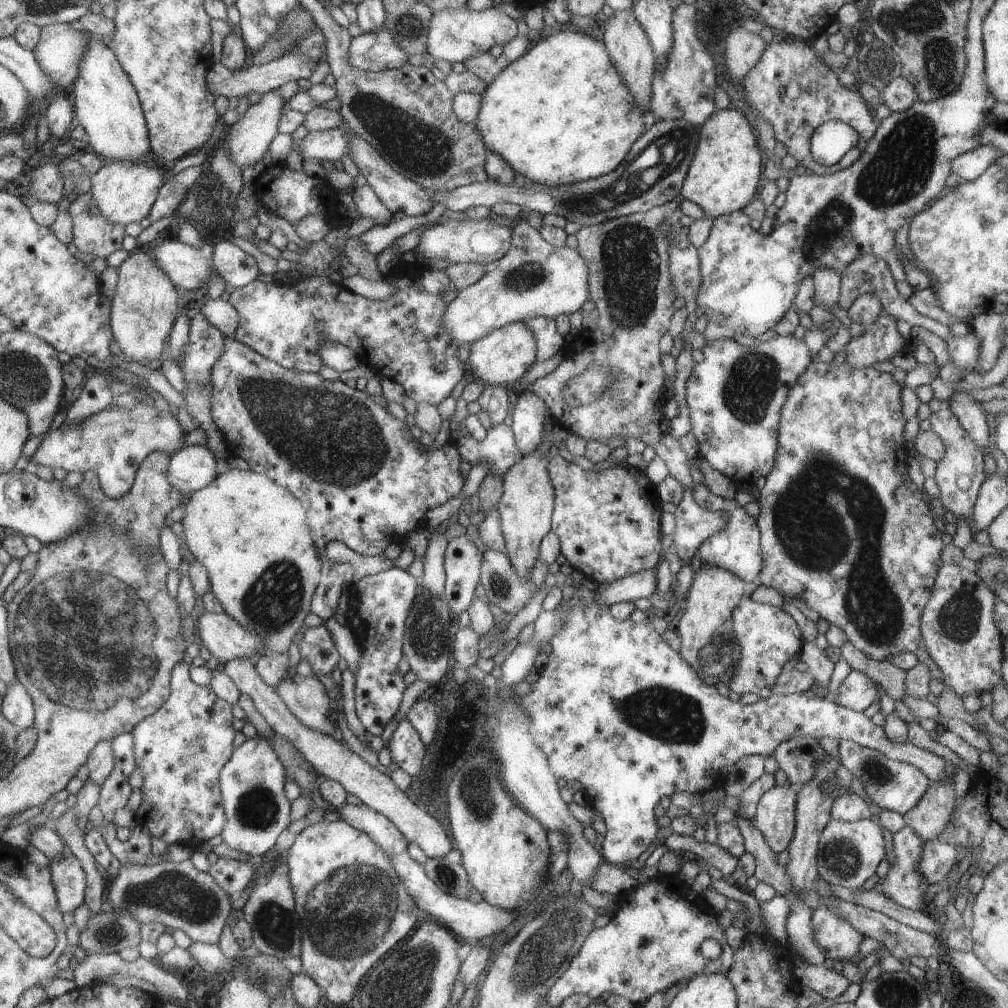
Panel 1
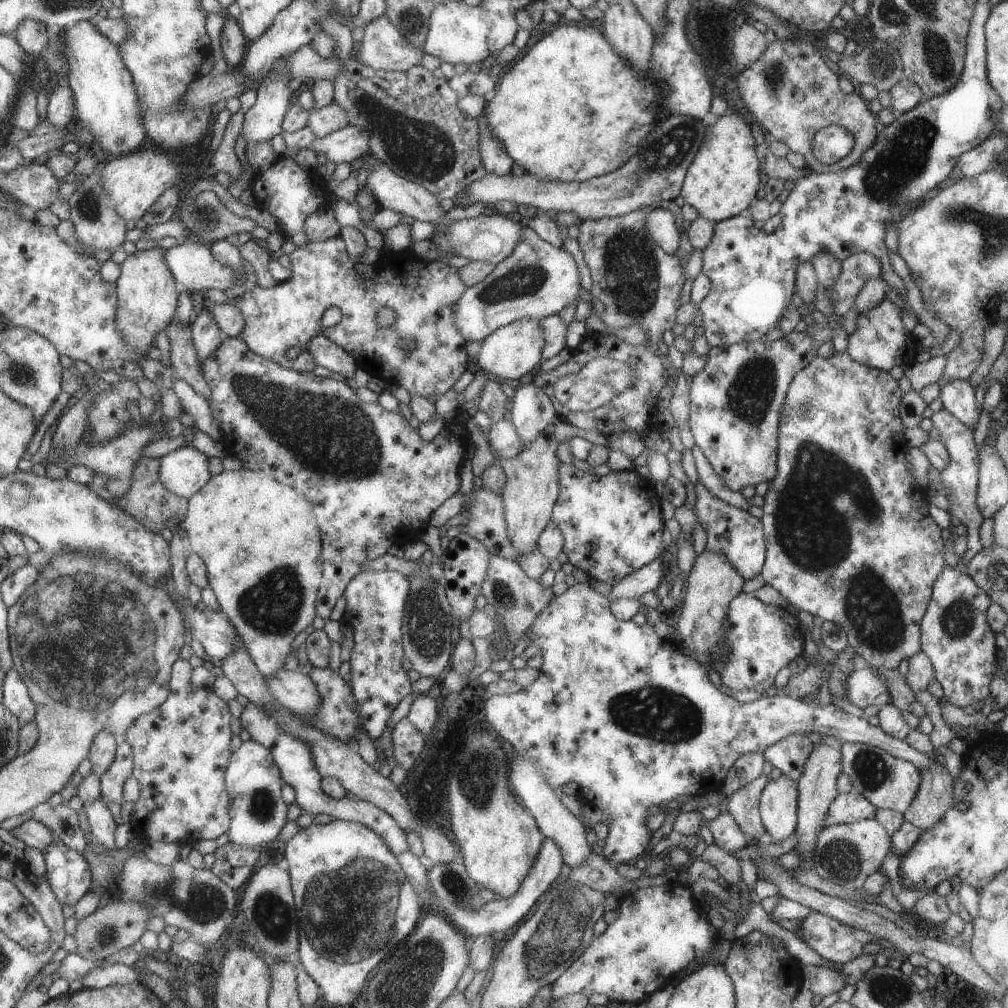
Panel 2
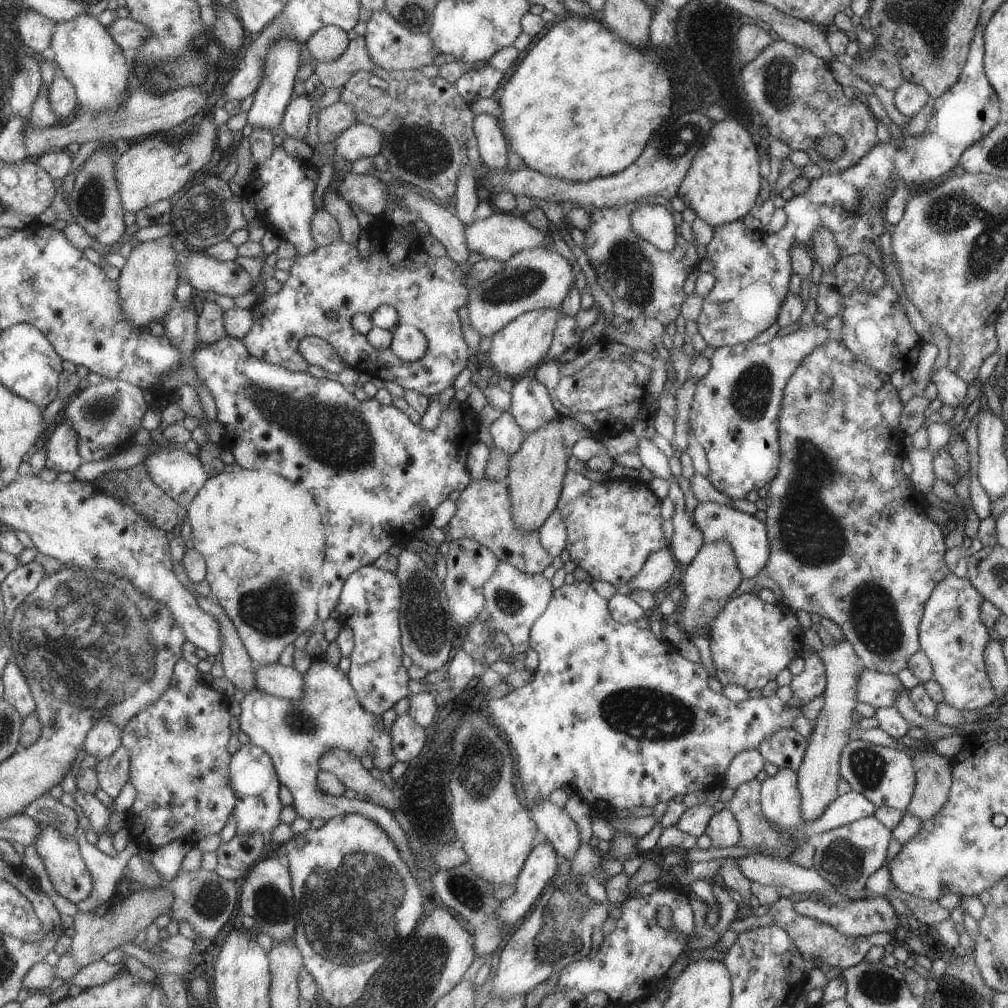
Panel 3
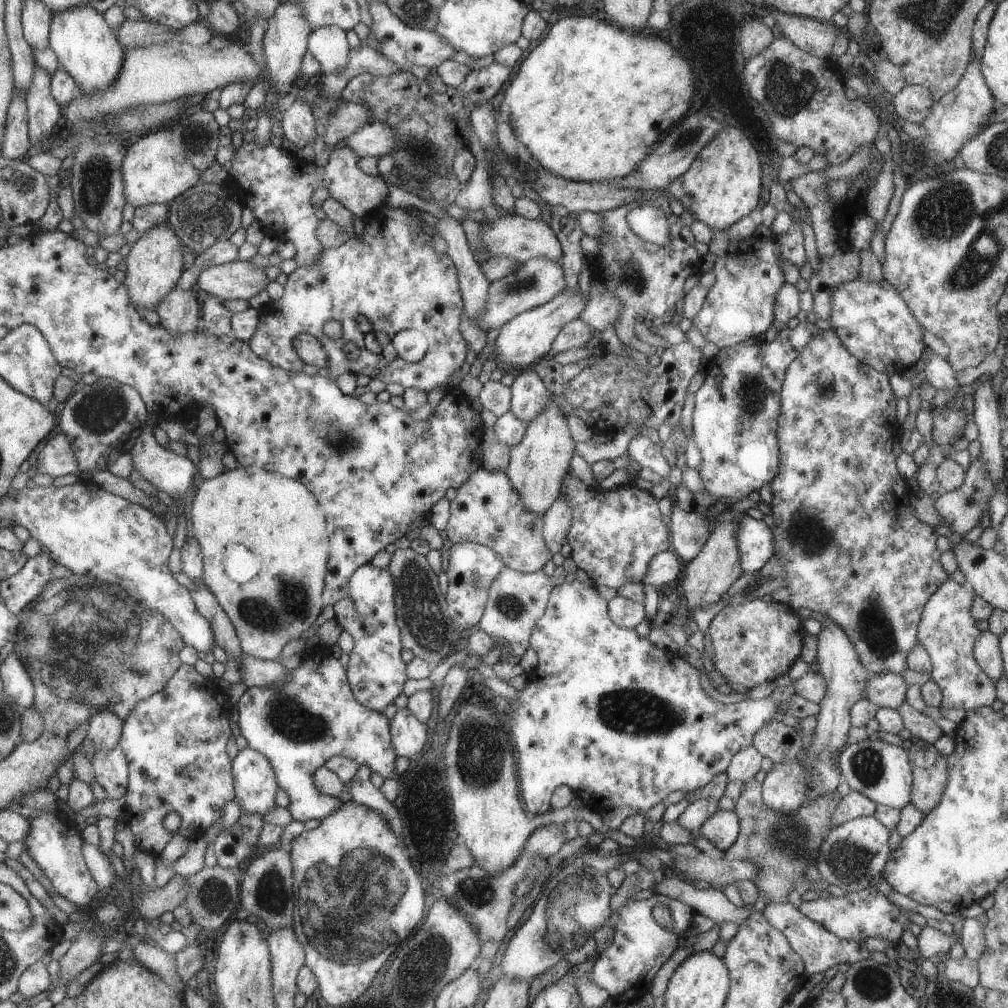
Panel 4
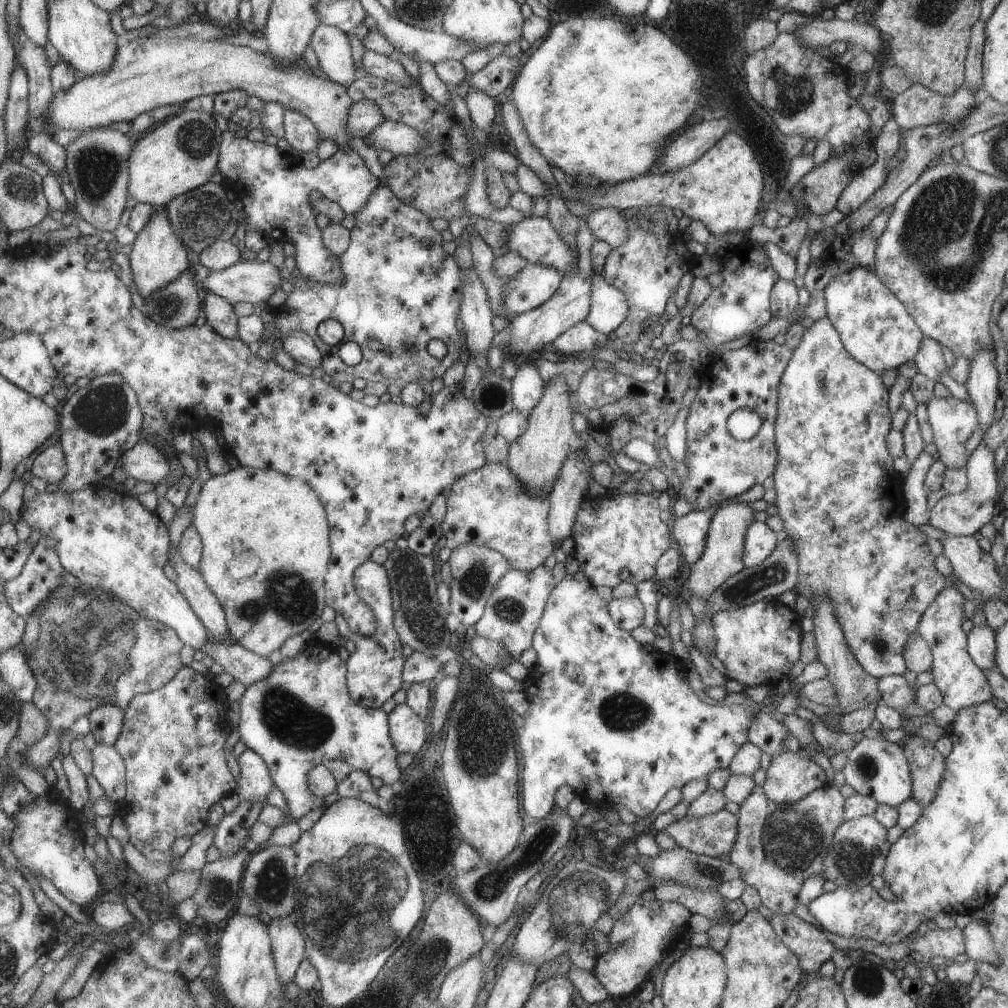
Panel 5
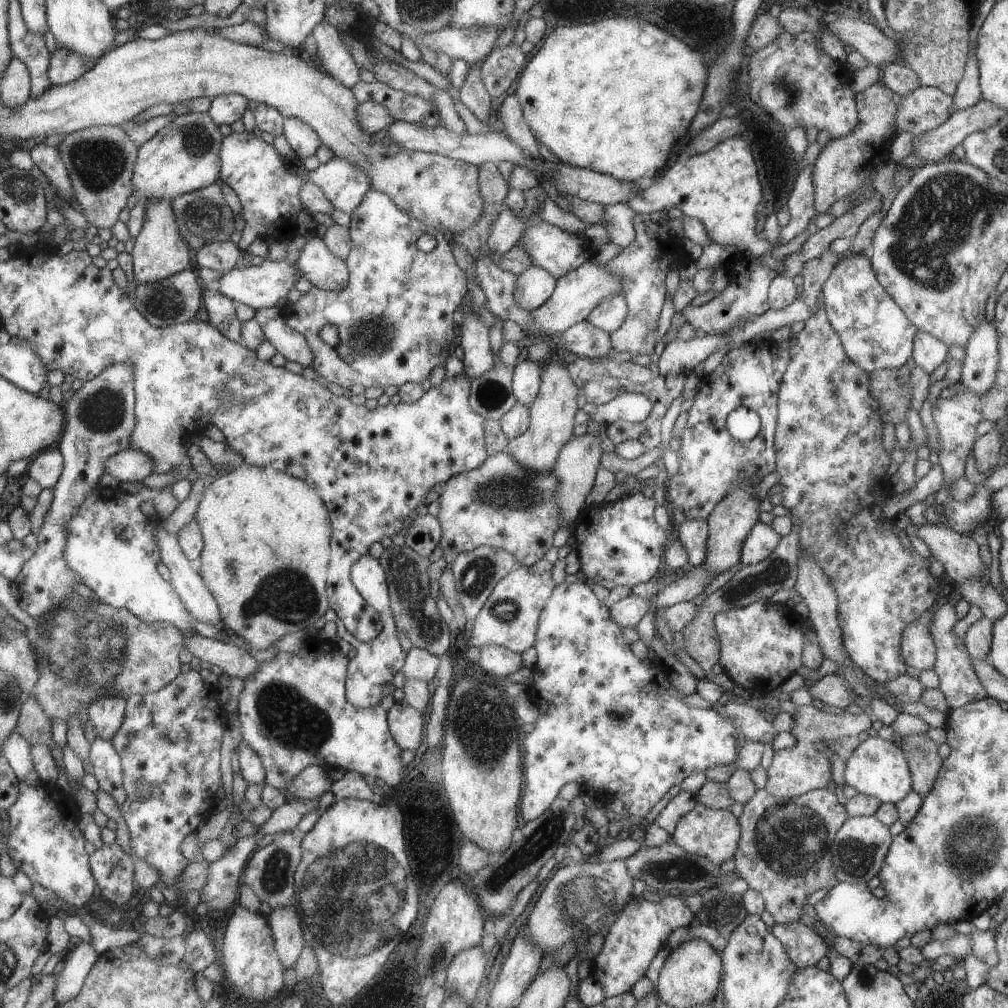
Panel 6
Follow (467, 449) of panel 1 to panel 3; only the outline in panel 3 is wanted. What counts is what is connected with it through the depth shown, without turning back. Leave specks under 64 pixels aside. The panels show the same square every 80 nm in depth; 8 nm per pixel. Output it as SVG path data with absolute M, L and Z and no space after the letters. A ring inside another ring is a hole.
M503 412L497 420L488 427L493 446L499 448L507 456L515 454L524 440L521 428L515 424L515 420L508 412Z

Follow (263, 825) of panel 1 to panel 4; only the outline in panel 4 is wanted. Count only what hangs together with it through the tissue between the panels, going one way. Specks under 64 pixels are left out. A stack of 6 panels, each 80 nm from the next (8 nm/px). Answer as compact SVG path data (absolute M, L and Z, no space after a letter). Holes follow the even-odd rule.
M247 746L230 762L235 801L240 812L265 818L275 808L277 780L269 760Z

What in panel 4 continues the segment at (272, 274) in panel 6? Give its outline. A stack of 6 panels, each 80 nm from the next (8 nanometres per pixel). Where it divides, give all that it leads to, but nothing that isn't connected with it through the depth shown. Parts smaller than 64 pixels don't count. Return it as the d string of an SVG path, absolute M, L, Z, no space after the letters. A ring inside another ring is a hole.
M233 261L227 264L205 266L199 270L195 288L204 290L208 296L221 300L248 301L265 289L267 282L265 272L249 261Z

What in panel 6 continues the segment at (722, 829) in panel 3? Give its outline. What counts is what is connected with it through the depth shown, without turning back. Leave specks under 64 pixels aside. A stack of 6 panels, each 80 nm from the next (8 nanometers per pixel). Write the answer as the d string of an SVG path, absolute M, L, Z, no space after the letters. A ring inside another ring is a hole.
M699 803L676 822L671 842L681 847L685 852L706 858L714 865L721 867L725 860L732 858L738 847L740 826L737 819L728 809L710 809Z

